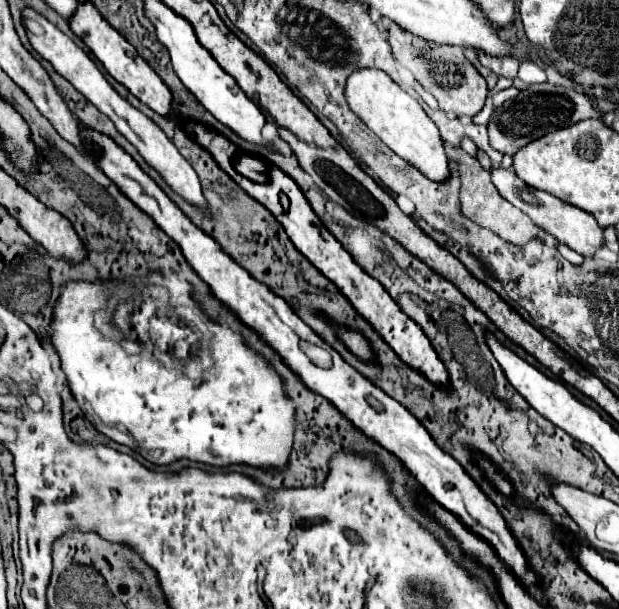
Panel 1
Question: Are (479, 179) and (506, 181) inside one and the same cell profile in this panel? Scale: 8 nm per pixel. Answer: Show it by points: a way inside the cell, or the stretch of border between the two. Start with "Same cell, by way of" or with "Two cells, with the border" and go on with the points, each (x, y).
Two cells, with the border (490, 171), (492, 184), (497, 188), (500, 196), (516, 206), (516, 208), (522, 210), (524, 214), (527, 214), (532, 219), (532, 222), (541, 229)

